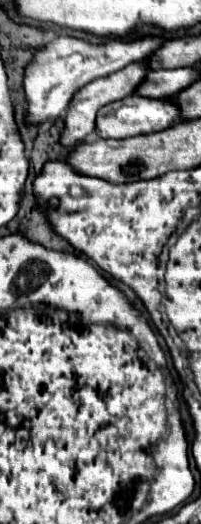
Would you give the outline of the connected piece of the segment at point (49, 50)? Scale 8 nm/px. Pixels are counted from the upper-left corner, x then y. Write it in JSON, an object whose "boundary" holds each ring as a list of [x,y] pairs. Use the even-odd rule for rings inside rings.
{"boundary":[[[56,37],[46,45],[38,47],[32,53],[30,63],[24,67],[22,89],[28,103],[26,123],[38,127],[54,123],[62,115],[62,111],[66,109],[66,105],[70,103],[70,99],[78,89],[82,89],[86,83],[98,77],[106,77],[118,69],[124,69],[130,63],[142,61],[142,55],[146,55],[146,51],[154,51],[158,43],[162,43],[162,39],[154,39],[154,37],[106,39],[106,43],[100,45],[86,43],[76,37]]]}

